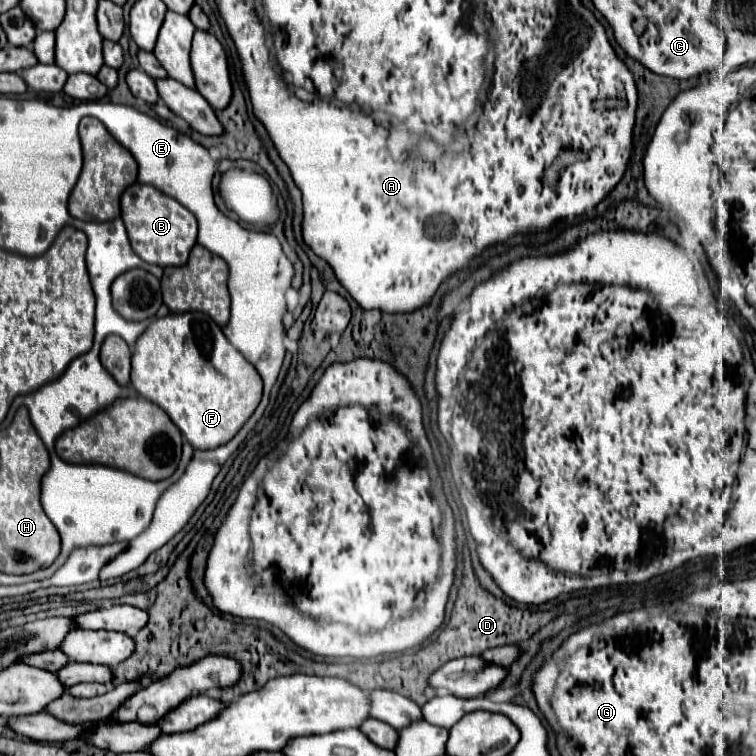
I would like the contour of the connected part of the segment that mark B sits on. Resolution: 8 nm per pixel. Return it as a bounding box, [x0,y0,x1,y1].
[121,182,197,268]

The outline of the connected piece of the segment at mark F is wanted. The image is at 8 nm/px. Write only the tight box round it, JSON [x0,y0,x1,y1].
[131,312,263,450]

